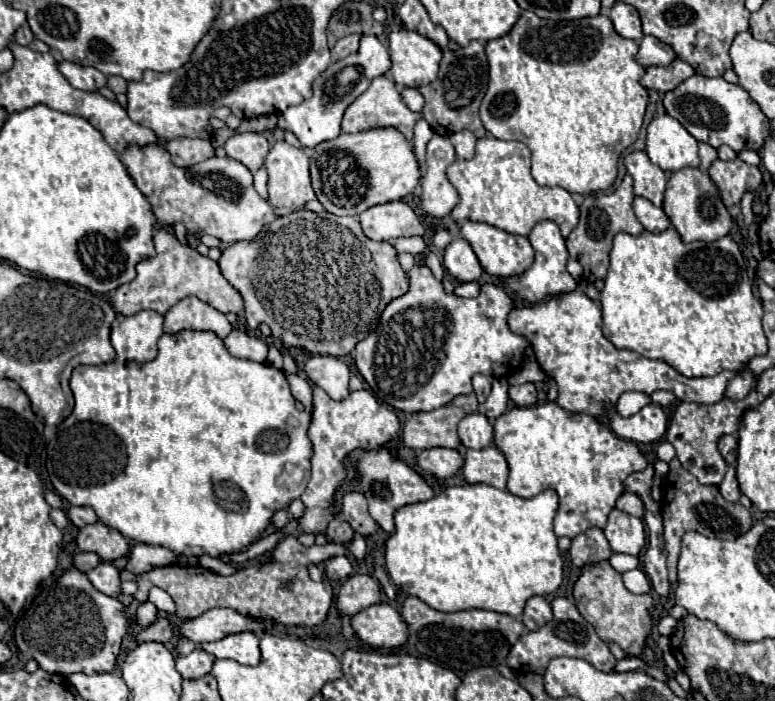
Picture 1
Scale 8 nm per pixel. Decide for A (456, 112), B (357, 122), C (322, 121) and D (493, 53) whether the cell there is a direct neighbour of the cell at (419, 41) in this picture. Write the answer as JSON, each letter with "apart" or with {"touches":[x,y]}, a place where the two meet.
{"A":{"touches":[437,72]},"B":{"touches":[393,81]},"C":{"touches":[389,57]},"D":"apart"}

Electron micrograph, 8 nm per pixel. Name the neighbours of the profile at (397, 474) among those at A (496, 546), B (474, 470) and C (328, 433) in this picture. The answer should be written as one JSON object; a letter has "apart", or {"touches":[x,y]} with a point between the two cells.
{"A":{"touches":[404,505]},"B":"apart","C":{"touches":[369,449]}}

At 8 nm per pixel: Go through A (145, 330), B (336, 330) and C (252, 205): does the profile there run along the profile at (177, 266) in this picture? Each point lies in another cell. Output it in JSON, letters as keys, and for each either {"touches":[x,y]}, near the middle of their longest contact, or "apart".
{"A":{"touches":[145,309]},"B":{"touches":[232,285]},"C":{"touches":[164,225]}}

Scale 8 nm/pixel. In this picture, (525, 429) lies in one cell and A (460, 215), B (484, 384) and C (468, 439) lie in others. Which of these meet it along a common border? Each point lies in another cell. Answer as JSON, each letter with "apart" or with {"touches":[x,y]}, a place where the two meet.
{"A":"apart","B":"apart","C":{"touches":[492,432]}}

